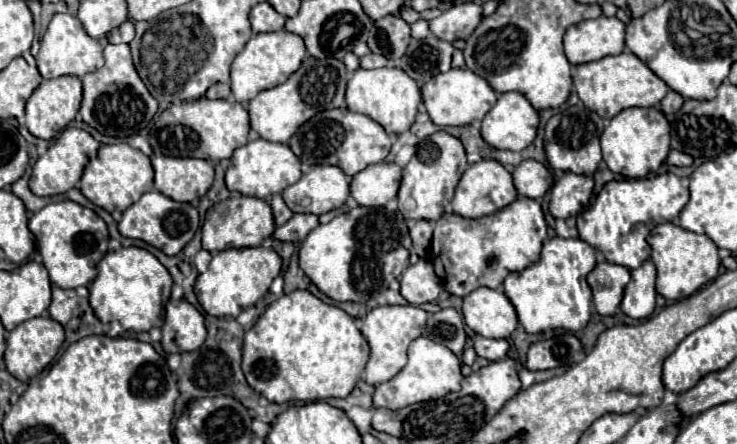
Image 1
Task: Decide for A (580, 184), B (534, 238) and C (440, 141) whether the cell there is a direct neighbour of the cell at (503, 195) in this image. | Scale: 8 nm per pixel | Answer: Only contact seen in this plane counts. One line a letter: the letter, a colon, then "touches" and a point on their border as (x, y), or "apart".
A: apart
B: touches (486, 214)
C: touches (461, 176)

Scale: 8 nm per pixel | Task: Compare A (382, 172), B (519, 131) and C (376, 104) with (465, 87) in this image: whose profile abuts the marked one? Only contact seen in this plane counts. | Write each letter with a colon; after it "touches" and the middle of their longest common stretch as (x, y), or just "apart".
A: apart
B: touches (490, 108)
C: touches (421, 95)

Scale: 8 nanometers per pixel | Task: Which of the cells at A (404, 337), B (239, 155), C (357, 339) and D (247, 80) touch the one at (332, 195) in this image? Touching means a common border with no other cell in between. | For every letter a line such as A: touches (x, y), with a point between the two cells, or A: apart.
A: apart
B: touches (293, 183)
C: apart
D: apart

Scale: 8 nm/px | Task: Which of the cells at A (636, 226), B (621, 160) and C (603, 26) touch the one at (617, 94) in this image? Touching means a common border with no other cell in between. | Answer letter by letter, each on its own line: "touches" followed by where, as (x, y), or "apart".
A: apart
B: touches (632, 106)
C: touches (599, 58)

